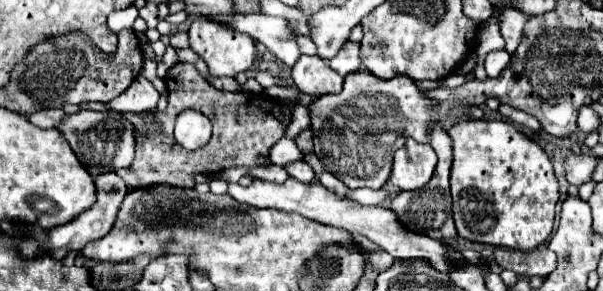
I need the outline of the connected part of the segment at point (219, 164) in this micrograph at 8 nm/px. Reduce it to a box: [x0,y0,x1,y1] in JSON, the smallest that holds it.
[117,62,291,188]

